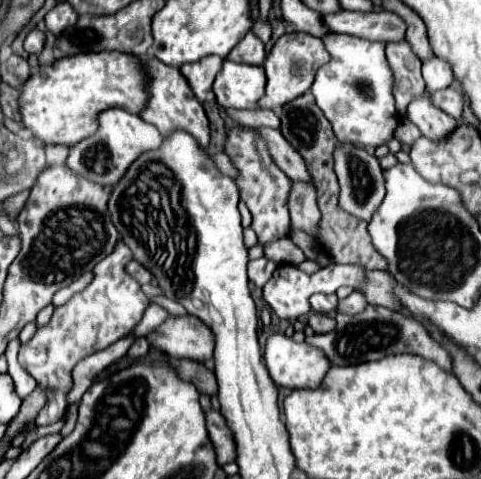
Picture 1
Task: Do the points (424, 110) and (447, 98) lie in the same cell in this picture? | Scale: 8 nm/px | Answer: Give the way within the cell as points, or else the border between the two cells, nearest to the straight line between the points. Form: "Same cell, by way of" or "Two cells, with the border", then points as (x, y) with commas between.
Two cells, with the border (432, 92), (432, 103), (437, 108), (443, 110), (443, 112), (447, 112), (448, 115), (453, 116), (453, 118), (455, 118), (455, 120), (458, 121)

